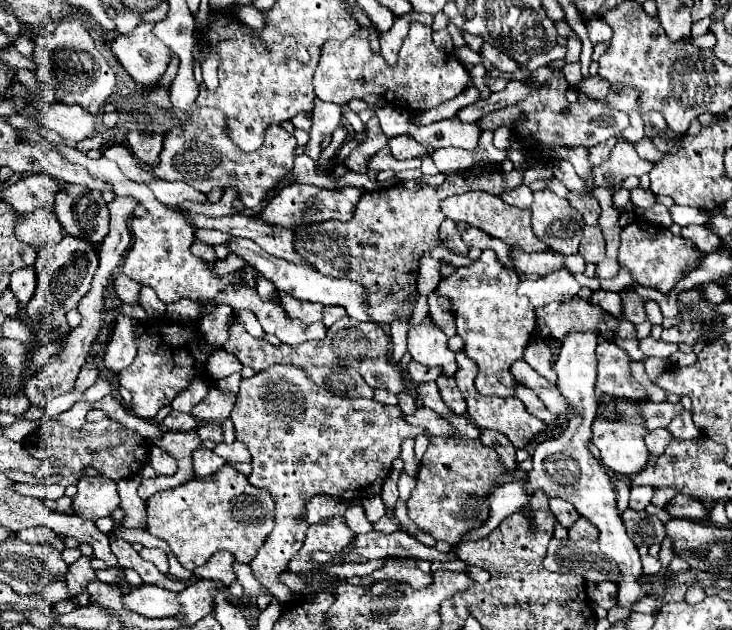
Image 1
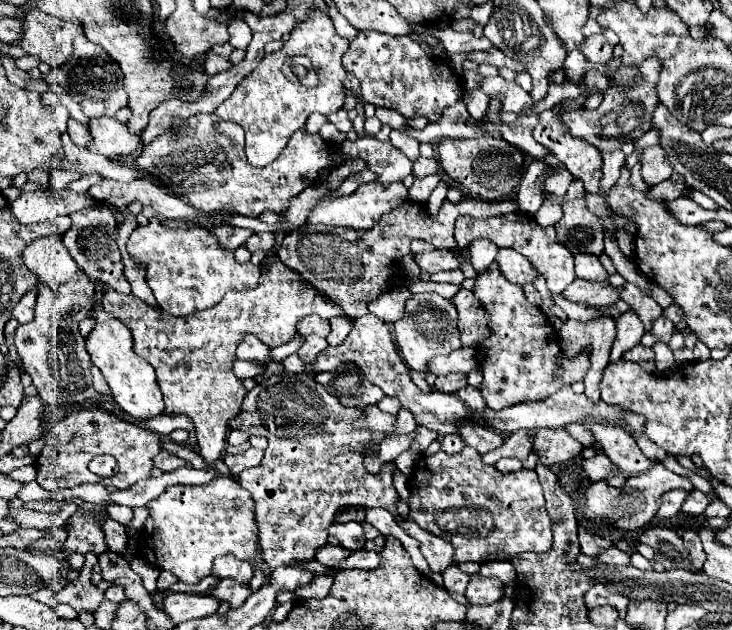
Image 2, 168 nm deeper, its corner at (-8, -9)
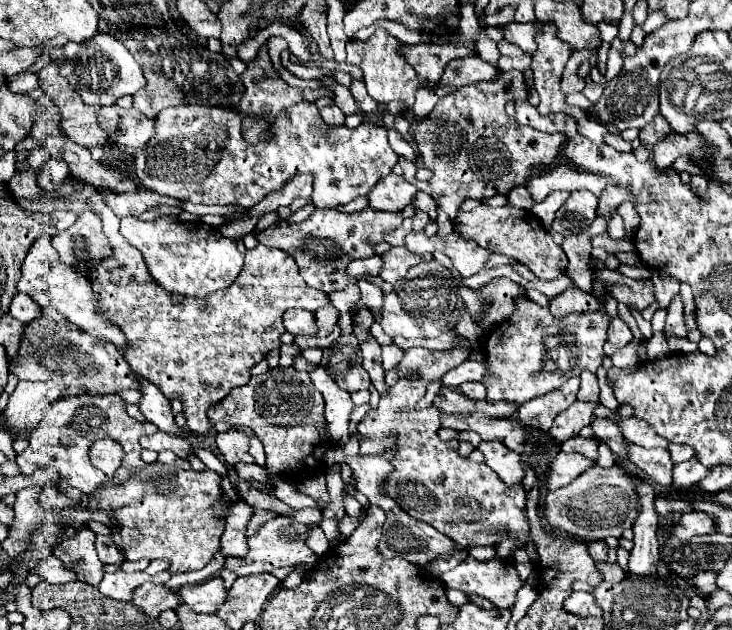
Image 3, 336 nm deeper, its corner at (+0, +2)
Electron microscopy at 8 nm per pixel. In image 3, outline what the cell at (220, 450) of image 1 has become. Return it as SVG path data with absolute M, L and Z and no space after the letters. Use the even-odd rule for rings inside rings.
M237 431L217 433L217 447L227 465L235 465L239 461L255 463L255 459L249 455L249 437L243 433Z

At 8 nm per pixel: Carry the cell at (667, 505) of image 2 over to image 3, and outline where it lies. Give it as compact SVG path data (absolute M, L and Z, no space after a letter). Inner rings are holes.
M695 457L691 461L677 463L673 467L673 483L671 483L671 489L679 489L679 491L685 489L687 491L697 481L701 481L707 473L709 473L709 469L705 465L699 465L699 461Z

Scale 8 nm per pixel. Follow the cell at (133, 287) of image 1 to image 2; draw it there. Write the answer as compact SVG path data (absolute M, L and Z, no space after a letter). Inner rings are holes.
M91 208L91 210L75 212L71 216L71 220L73 220L73 226L63 236L63 244L71 252L71 258L77 262L79 270L91 282L103 282L103 284L115 288L117 292L131 294L129 282L127 282L127 278L123 274L121 254L119 254L119 248L115 244L115 240L117 240L117 220L115 220L115 212L111 208Z

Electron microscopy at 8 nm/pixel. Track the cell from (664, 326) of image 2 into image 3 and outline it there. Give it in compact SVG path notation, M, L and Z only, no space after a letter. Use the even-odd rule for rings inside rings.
M679 295L667 307L665 331L673 333L675 337L685 337L687 335L687 327L685 327L685 321L683 321L683 301L681 301Z

